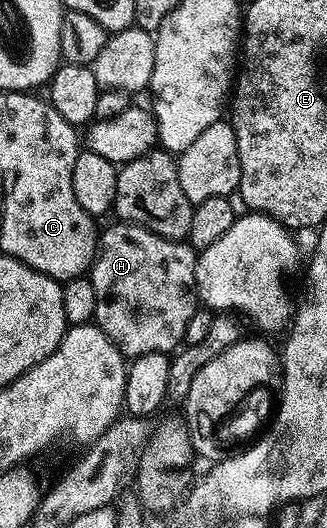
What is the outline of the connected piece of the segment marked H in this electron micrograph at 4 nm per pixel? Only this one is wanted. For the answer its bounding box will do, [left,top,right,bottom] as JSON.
[90,220,198,360]

